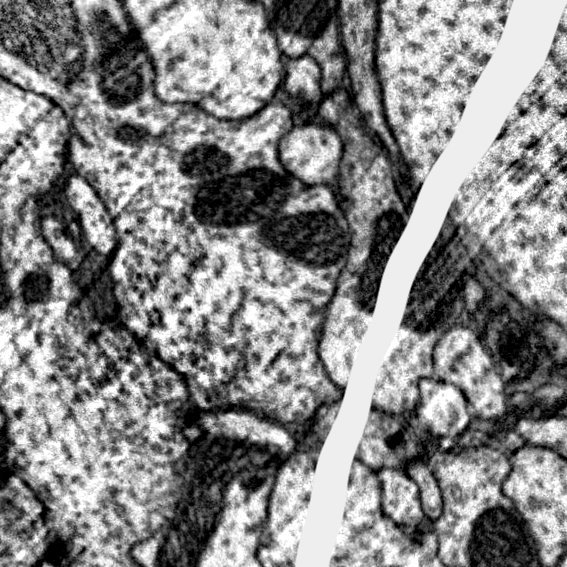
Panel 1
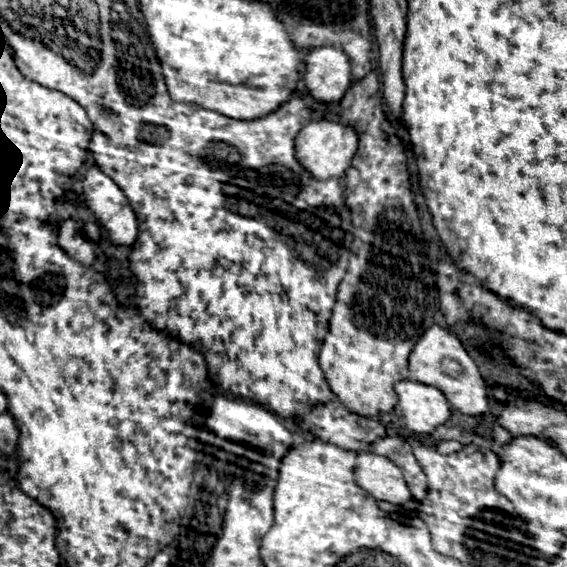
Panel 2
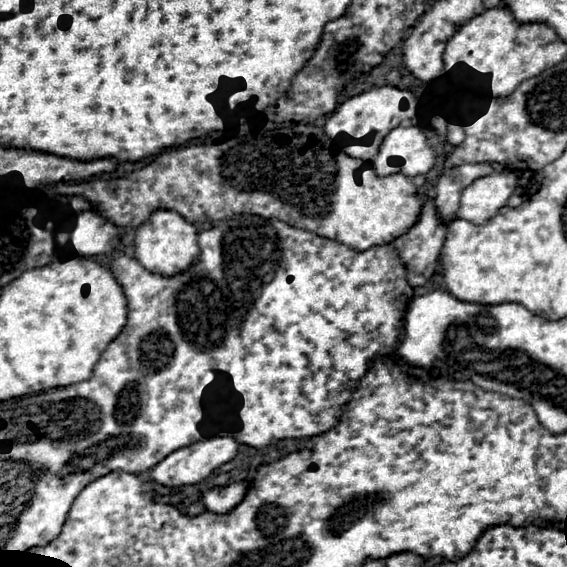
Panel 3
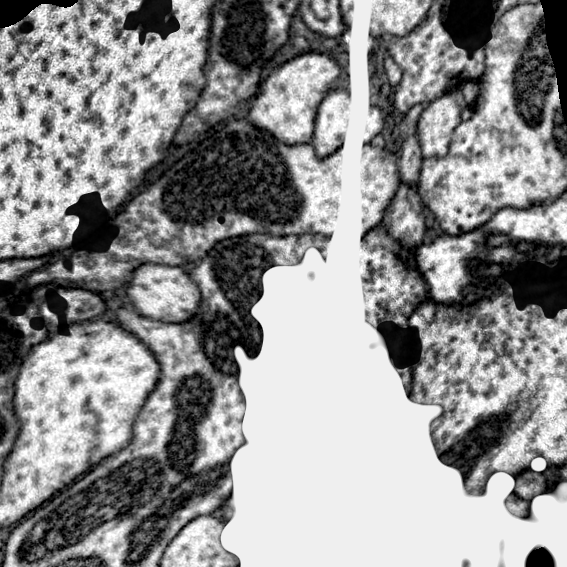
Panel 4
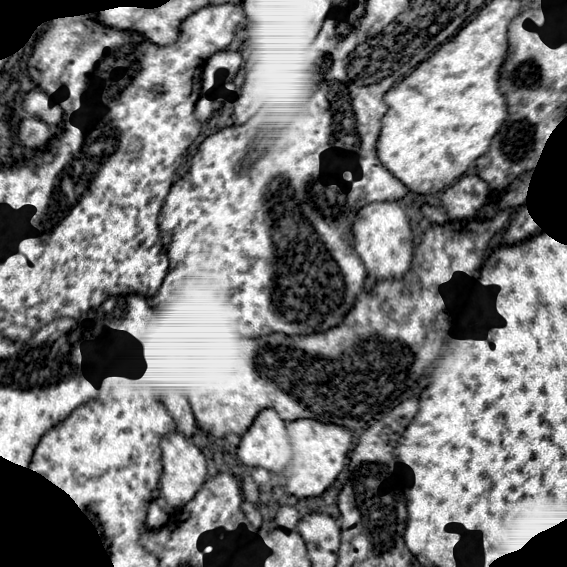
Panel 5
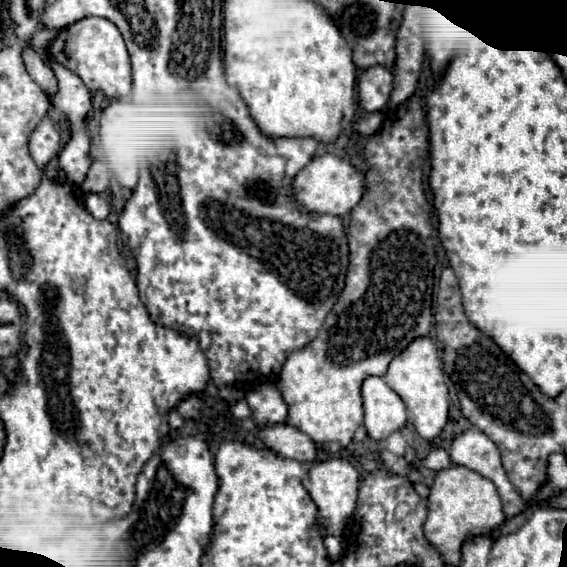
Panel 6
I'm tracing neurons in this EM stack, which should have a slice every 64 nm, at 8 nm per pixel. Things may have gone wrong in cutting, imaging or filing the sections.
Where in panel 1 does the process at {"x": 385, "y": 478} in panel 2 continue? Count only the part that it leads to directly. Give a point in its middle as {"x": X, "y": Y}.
{"x": 402, "y": 500}

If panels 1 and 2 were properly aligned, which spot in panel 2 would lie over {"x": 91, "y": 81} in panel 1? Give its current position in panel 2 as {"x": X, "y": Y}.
{"x": 112, "y": 79}

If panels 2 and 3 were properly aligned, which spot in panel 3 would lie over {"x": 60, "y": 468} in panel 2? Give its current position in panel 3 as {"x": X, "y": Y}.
{"x": 445, "y": 518}

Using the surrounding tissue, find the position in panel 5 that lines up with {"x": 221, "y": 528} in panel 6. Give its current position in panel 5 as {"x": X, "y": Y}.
{"x": 76, "y": 428}

